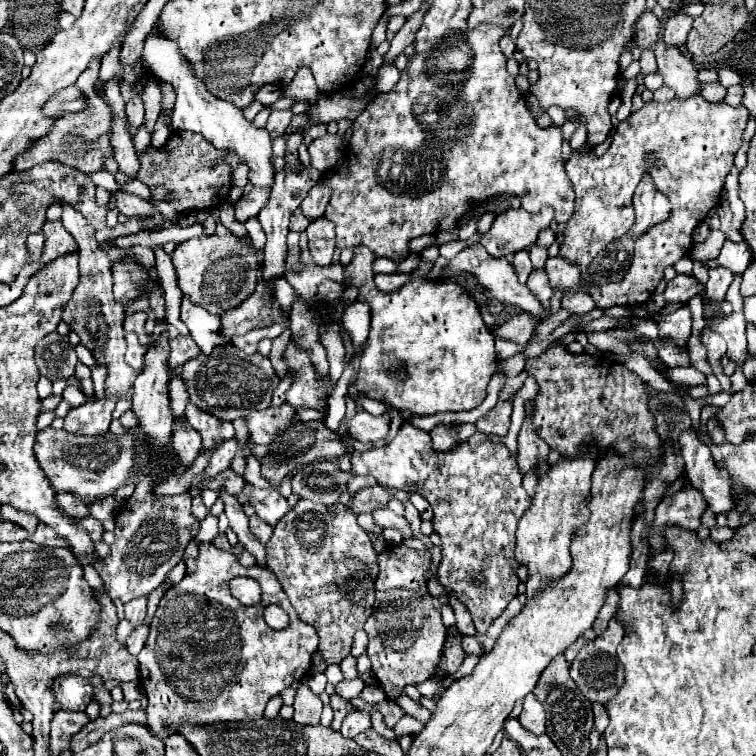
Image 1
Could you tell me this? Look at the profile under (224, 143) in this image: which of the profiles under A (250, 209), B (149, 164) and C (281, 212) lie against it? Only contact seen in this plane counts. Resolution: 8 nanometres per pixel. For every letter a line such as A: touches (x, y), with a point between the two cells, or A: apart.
A: touches (262, 187)
B: touches (205, 138)
C: touches (273, 180)

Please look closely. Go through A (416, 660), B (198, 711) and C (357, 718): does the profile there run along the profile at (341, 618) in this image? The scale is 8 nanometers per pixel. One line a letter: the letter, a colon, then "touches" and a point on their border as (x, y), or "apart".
A: touches (374, 590)
B: touches (294, 607)
C: apart

